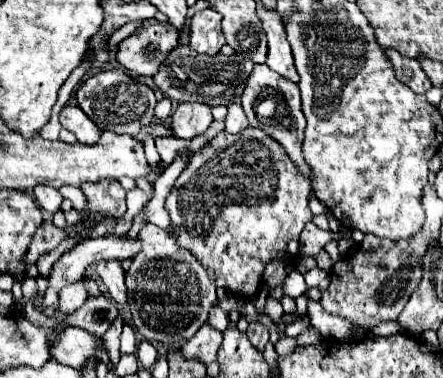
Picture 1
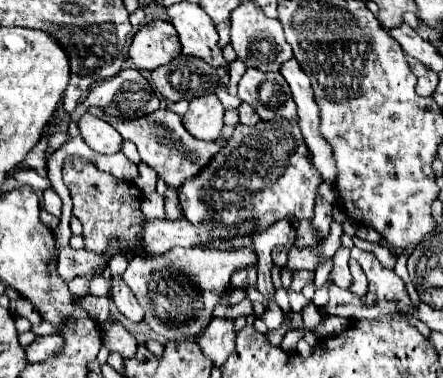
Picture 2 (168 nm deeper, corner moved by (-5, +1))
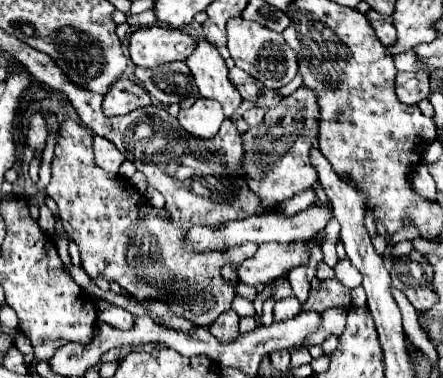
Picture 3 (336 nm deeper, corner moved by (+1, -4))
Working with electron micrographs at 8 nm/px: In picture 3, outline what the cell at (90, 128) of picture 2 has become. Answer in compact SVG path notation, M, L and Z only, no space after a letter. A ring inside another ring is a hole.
M94 135L92 143L94 143L94 159L96 159L96 165L102 167L104 171L118 173L118 167L120 167L120 163L126 157L116 149L116 145L110 143L108 139L100 137L100 135Z

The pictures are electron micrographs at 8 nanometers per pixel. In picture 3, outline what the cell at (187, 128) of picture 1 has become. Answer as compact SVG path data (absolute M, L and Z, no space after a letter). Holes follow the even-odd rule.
M198 97L194 101L192 107L182 109L178 113L178 121L180 125L194 137L200 139L210 139L218 133L222 121L224 121L224 111L220 107L220 103L206 99L206 97Z

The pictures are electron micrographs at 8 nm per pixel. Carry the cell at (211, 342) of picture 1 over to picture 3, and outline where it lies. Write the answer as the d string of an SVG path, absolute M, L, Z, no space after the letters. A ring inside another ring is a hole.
M224 311L210 327L210 333L220 341L220 343L230 343L234 341L240 333L238 333L238 315L236 311Z

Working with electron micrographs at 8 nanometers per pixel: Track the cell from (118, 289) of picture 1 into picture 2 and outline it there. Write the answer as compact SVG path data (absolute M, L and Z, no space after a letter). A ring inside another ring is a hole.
M116 276L112 278L112 300L118 306L120 314L126 316L132 322L140 322L144 318L144 310L138 304L138 300L134 298L134 294L130 294L126 290L126 286L122 286L122 278Z

